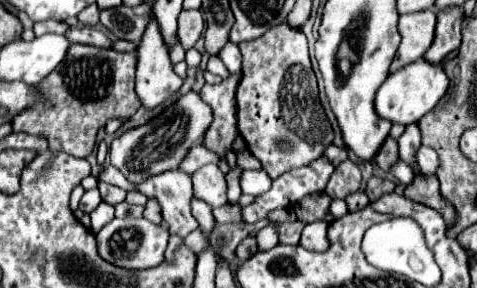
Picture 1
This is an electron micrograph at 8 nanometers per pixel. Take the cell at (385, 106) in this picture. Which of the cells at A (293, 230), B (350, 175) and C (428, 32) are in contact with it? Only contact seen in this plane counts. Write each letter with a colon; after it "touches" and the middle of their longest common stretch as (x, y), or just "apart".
A: apart
B: apart
C: touches (406, 64)

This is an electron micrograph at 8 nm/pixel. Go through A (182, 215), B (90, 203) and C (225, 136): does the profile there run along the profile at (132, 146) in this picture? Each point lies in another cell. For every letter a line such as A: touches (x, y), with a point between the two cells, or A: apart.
A: touches (157, 174)
B: apart
C: touches (212, 115)

